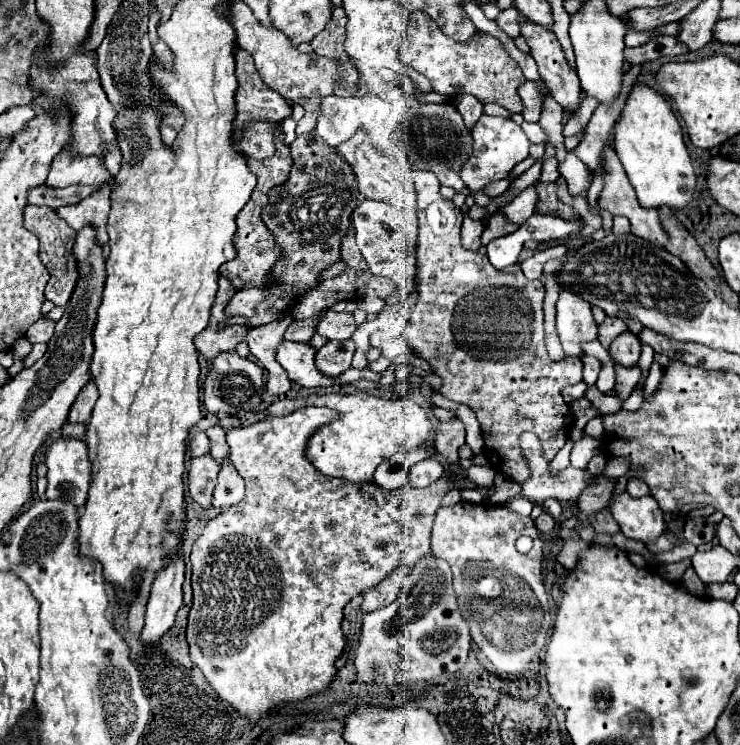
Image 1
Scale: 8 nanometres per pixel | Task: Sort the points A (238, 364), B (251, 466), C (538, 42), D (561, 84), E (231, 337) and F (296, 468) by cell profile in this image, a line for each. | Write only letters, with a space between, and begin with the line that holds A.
A
B F
C D
E

